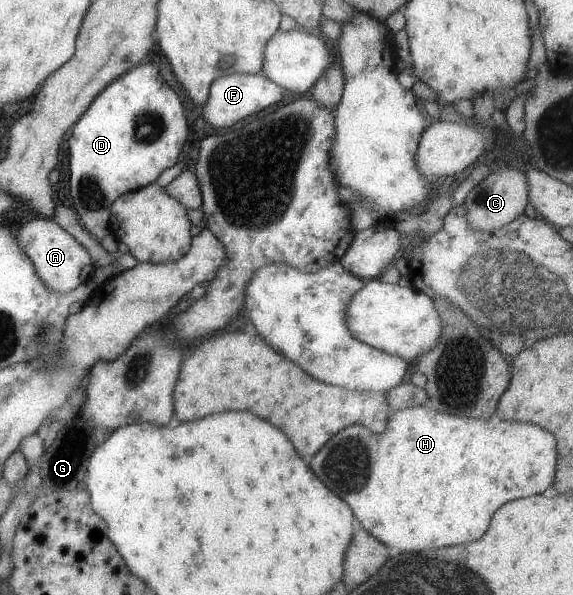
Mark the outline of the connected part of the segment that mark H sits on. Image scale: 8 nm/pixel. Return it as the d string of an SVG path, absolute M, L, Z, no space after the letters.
M422 404L422 407L402 408L401 410L390 413L385 428L378 433L372 433L360 424L352 424L342 428L334 437L330 437L326 441L326 445L322 445L322 449L310 459L310 469L314 471L314 475L318 475L318 479L330 491L334 491L334 495L338 495L342 501L346 501L354 513L354 517L358 519L360 525L372 537L375 537L385 546L391 547L397 553L418 553L424 549L440 549L440 547L450 547L456 543L466 543L466 541L474 541L478 537L482 537L482 533L488 527L488 521L492 517L492 513L504 503L512 501L512 499L523 498L534 495L534 493L542 494L542 491L550 491L550 485L554 481L554 463L556 463L556 441L554 437L530 423L514 423L514 421L502 421L496 415L492 415L490 419L482 421L482 419L472 419L455 415L446 415L446 413L436 413L428 406Z

